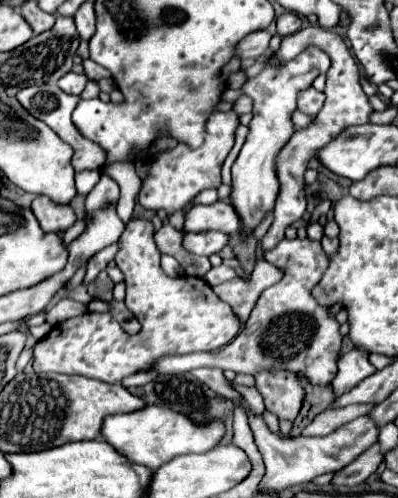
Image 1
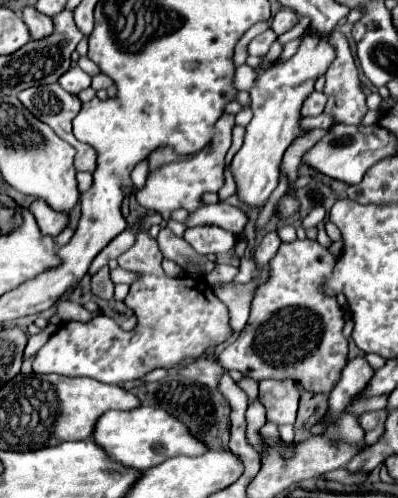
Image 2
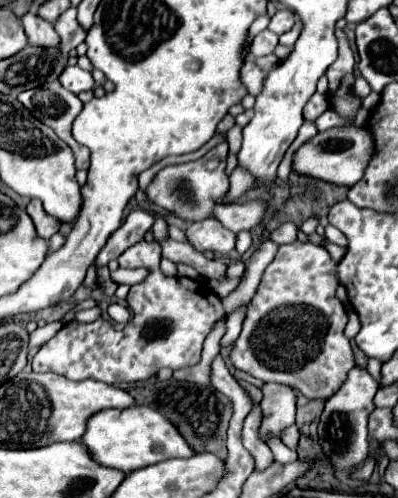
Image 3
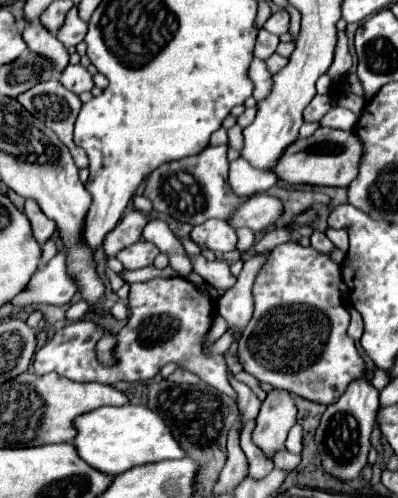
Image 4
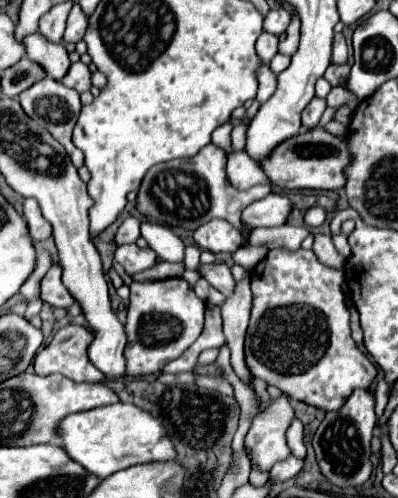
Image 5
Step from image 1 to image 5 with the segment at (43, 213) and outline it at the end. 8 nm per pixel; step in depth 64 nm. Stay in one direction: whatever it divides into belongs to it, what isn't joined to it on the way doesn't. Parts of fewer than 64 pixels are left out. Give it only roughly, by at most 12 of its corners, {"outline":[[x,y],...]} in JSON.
{"outline":[[24,200],[24,218],[34,242],[52,236],[36,200]]}

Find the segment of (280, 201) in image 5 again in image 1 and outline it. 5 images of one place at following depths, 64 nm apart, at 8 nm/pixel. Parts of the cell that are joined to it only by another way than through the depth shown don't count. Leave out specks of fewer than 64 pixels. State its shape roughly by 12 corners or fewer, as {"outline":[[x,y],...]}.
{"outline":[[226,202],[192,206],[184,232],[234,234],[240,216]]}

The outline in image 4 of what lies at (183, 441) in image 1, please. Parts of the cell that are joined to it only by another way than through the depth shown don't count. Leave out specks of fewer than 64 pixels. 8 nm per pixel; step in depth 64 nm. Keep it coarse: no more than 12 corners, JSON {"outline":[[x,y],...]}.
{"outline":[[146,406],[76,418],[72,444],[112,476],[186,456]]}

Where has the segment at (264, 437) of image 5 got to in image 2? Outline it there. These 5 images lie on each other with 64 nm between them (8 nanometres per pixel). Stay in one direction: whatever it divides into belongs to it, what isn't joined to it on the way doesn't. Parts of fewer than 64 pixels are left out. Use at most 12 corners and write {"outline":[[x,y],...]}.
{"outline":[[260,380],[270,422],[296,420],[300,390],[294,380]]}

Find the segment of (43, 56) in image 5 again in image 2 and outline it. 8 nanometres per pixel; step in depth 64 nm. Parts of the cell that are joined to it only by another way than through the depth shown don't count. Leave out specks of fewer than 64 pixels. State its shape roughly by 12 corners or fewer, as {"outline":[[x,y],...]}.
{"outline":[[34,6],[22,10],[32,40],[52,34],[52,18]]}

